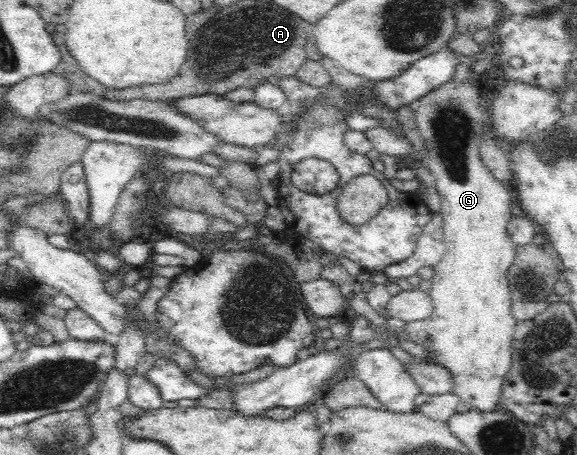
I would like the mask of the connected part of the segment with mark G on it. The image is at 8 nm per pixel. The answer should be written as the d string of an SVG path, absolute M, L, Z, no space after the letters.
M470 76L462 82L449 80L445 82L445 84L440 84L437 88L433 88L429 94L425 94L423 98L417 100L415 103L415 123L419 130L419 134L421 134L421 138L423 138L423 148L428 153L429 169L436 180L437 191L441 194L440 213L444 222L442 240L446 246L446 251L444 252L443 258L441 258L441 262L439 262L439 264L435 264L435 275L431 280L432 287L428 292L431 302L433 303L432 313L423 320L408 322L403 327L402 332L404 332L407 340L415 342L415 344L419 344L419 346L423 346L423 348L427 350L428 356L426 361L438 364L450 372L454 384L452 393L455 396L458 396L461 403L469 404L473 411L487 413L500 409L500 398L505 382L505 376L507 372L509 372L512 364L512 340L514 328L518 322L510 311L513 300L510 295L509 280L507 279L507 272L509 272L509 268L511 268L511 266L513 266L513 262L515 262L516 253L516 244L509 238L507 232L507 223L512 217L510 205L516 201L516 195L511 185L495 179L493 175L489 173L489 170L483 166L481 159L479 159L479 143L483 140L484 126L486 125L485 122L486 119L489 118L489 112L483 109L479 104L479 101L481 100L480 87L478 80L470 78Z

